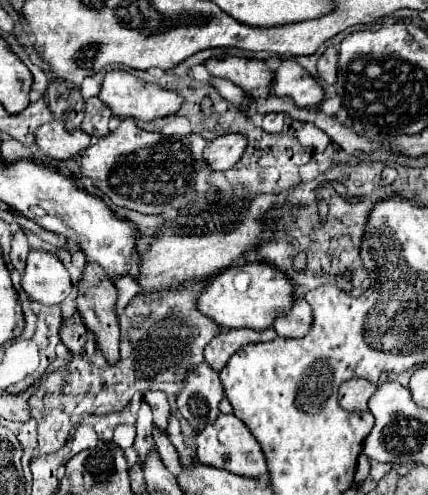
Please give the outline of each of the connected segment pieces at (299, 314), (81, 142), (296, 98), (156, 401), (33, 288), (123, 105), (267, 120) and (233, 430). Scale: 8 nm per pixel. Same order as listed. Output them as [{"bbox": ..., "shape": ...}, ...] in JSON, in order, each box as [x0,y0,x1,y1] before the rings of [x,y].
[{"bbox":[273,298,313,338],"shape":[[[297,298],[295,306],[279,316],[273,322],[273,330],[279,336],[289,336],[289,338],[303,338],[313,326],[313,314],[311,314],[311,306],[305,302],[305,298]]]},{"bbox":[35,120,91,160],"shape":[[[53,120],[37,128],[35,144],[49,158],[69,160],[77,158],[81,150],[85,150],[91,144],[91,136],[87,136],[83,130],[75,130],[69,134],[63,122]]]},{"bbox":[269,60,323,108],"shape":[[[283,60],[273,72],[269,94],[277,98],[291,98],[295,106],[315,108],[323,100],[323,88],[293,60]]]},{"bbox":[145,392,169,430],"shape":[[[145,392],[145,400],[153,410],[153,424],[165,430],[167,418],[169,418],[169,402],[165,392]]]},{"bbox":[21,250,73,306],"shape":[[[43,250],[29,252],[21,286],[33,302],[45,306],[61,304],[73,288],[69,272],[61,264],[61,260],[55,254]]]},{"bbox":[99,70,183,122],"shape":[[[111,70],[105,74],[103,82],[101,82],[101,92],[99,92],[99,100],[103,100],[111,112],[119,118],[135,118],[135,120],[143,120],[149,122],[153,118],[159,116],[169,116],[175,114],[179,110],[179,106],[183,104],[183,98],[177,96],[171,90],[165,90],[157,84],[149,84],[139,80],[137,76],[133,76],[131,72],[125,70]]]},{"bbox":[263,112,283,134],"shape":[[[271,112],[263,116],[263,128],[269,134],[279,134],[283,130],[283,114],[281,112]]]},{"bbox":[197,414,267,478],"shape":[[[219,414],[215,424],[205,426],[205,430],[197,436],[197,458],[203,464],[225,468],[233,474],[247,478],[261,478],[261,474],[267,472],[265,456],[261,452],[259,442],[235,414]]]}]

